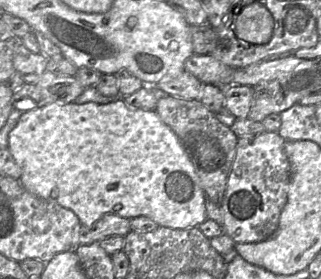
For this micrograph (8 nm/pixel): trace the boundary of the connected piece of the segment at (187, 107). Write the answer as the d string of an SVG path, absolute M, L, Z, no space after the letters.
M161 95L155 111L160 119L177 135L194 166L206 197L213 203L221 204L236 155L239 137L198 100L185 100L171 95Z

